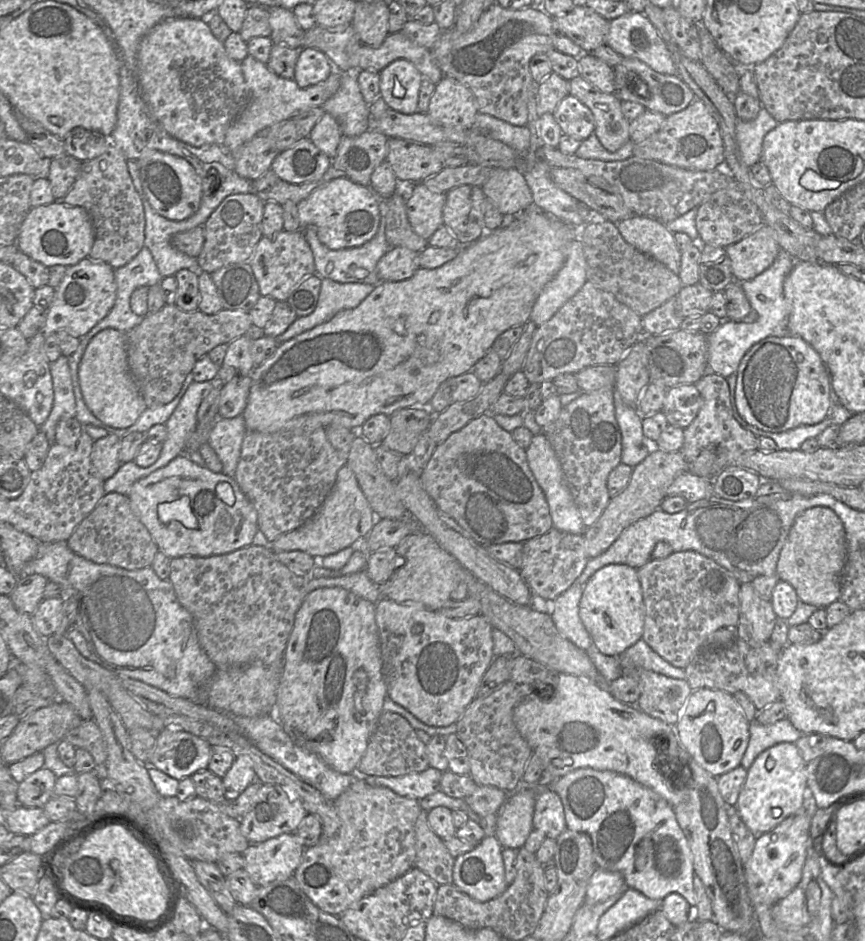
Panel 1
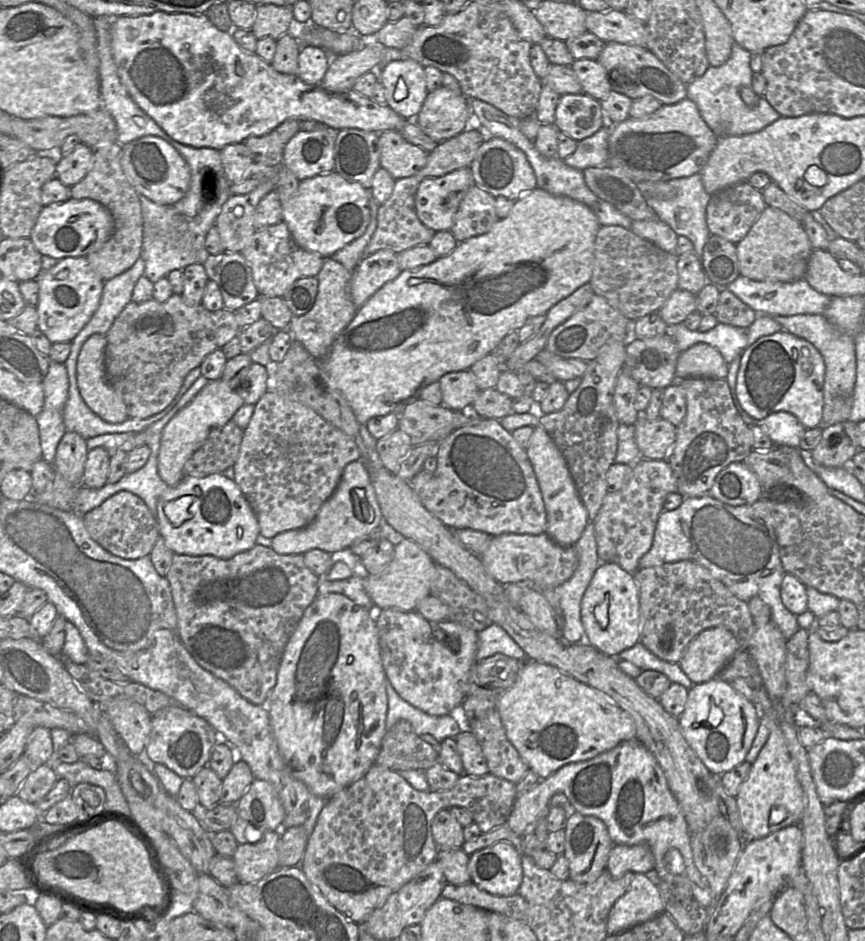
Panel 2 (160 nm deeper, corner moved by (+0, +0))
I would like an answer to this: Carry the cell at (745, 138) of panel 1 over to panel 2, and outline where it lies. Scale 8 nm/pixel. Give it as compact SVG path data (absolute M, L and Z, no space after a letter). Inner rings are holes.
M734 42L731 55L723 65L710 66L701 77L687 84L686 98L697 105L701 117L718 138L758 132L780 117L764 96L760 96L753 107L742 101L739 95L740 88L752 85L750 59L751 53Z

